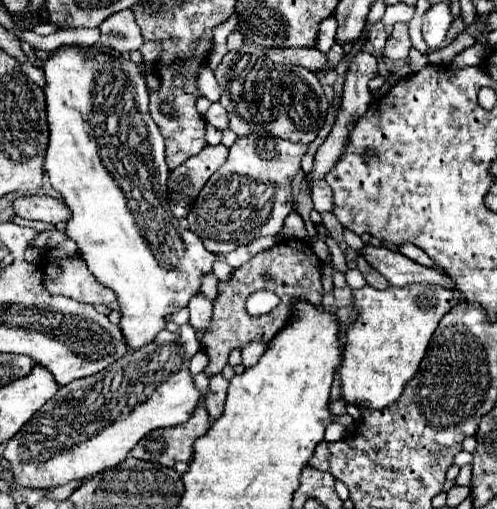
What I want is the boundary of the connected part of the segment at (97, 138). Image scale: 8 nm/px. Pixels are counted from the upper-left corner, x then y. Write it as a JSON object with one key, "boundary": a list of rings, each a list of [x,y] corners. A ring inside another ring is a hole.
{"boundary":[[[72,44],[56,48],[44,60],[42,68],[44,68],[44,80],[46,80],[44,96],[46,96],[46,116],[48,116],[48,128],[50,128],[50,142],[48,142],[48,150],[46,150],[46,156],[44,156],[44,168],[46,168],[46,174],[50,178],[52,188],[62,194],[64,202],[68,204],[68,208],[72,212],[72,218],[68,220],[68,226],[66,226],[66,234],[72,240],[78,242],[78,252],[86,260],[90,272],[98,278],[98,282],[102,282],[104,286],[108,286],[116,292],[116,300],[120,302],[120,312],[122,312],[120,328],[124,332],[128,348],[138,350],[138,348],[146,346],[148,342],[152,342],[160,330],[164,330],[164,326],[166,326],[164,316],[174,312],[170,308],[170,304],[174,304],[176,310],[188,304],[192,294],[200,288],[200,276],[208,274],[212,270],[212,264],[218,258],[204,248],[202,240],[194,232],[182,228],[178,224],[178,218],[170,212],[168,188],[166,188],[166,180],[168,180],[170,170],[164,162],[164,138],[162,138],[158,126],[154,124],[154,120],[150,118],[150,112],[148,112],[148,86],[146,86],[146,78],[144,78],[142,70],[128,58],[114,56],[114,54],[104,54],[104,52],[88,54],[84,48],[72,46]]]}

